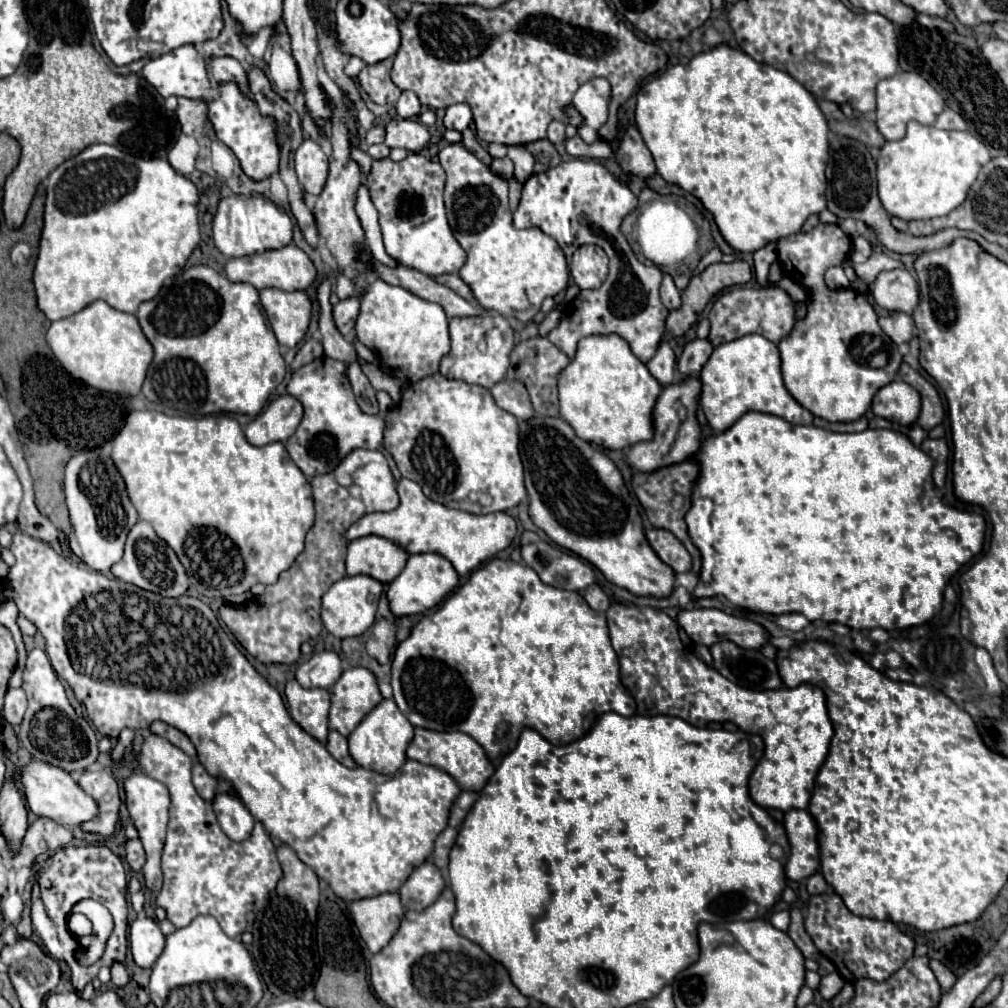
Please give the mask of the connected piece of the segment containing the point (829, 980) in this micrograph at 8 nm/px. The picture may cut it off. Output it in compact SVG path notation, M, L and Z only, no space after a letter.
M837 972L823 976L823 978L821 978L821 984L819 984L819 994L821 994L821 998L823 998L823 1000L831 1000L831 996L835 996L835 994L841 990L843 984L845 984L845 980L843 980Z

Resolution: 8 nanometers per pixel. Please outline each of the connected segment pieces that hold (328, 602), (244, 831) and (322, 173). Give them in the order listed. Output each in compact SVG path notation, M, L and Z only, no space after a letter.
M345 576L323 594L323 602L321 602L323 626L337 638L363 634L375 620L381 592L383 592L383 584L369 576Z
M219 792L213 798L213 812L219 820L219 826L223 828L223 832L235 840L241 842L245 838L251 836L255 818L251 816L251 812L241 804L241 800L229 792Z
M305 140L295 152L295 172L299 184L307 194L319 194L327 180L329 156L323 152L323 146L315 140Z

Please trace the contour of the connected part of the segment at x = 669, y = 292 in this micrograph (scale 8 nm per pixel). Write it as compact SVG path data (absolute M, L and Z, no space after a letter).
M665 274L663 276L663 284L661 284L661 302L667 310L677 310L681 306L681 292L677 290L677 286L673 284L671 276Z

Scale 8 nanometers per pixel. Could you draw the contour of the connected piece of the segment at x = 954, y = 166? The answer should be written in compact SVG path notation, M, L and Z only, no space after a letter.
M915 120L907 124L905 138L885 142L877 158L877 192L883 208L901 220L927 220L945 216L957 208L983 164L991 160L989 148L971 132L949 132L923 126Z

